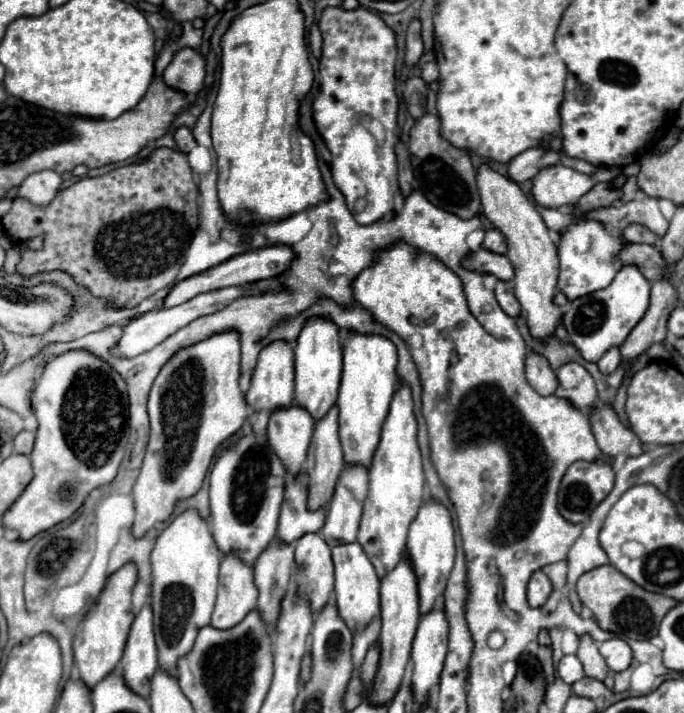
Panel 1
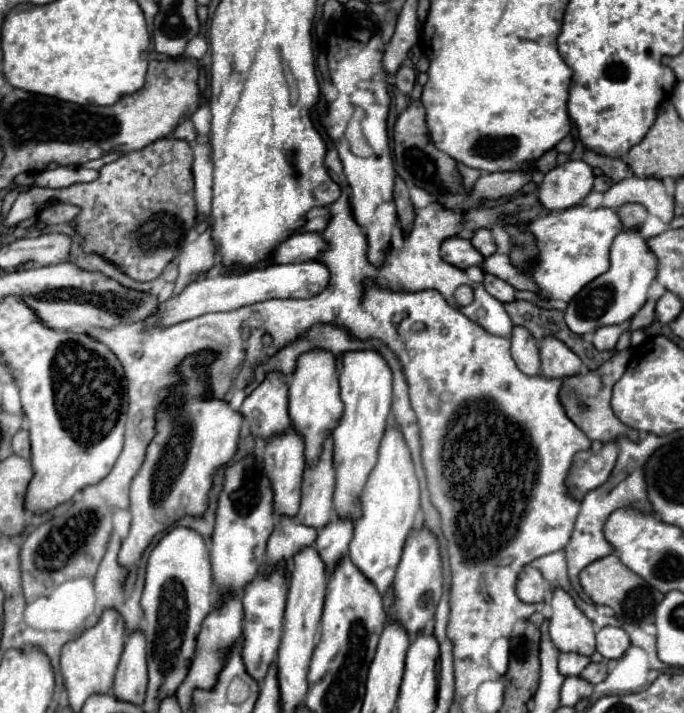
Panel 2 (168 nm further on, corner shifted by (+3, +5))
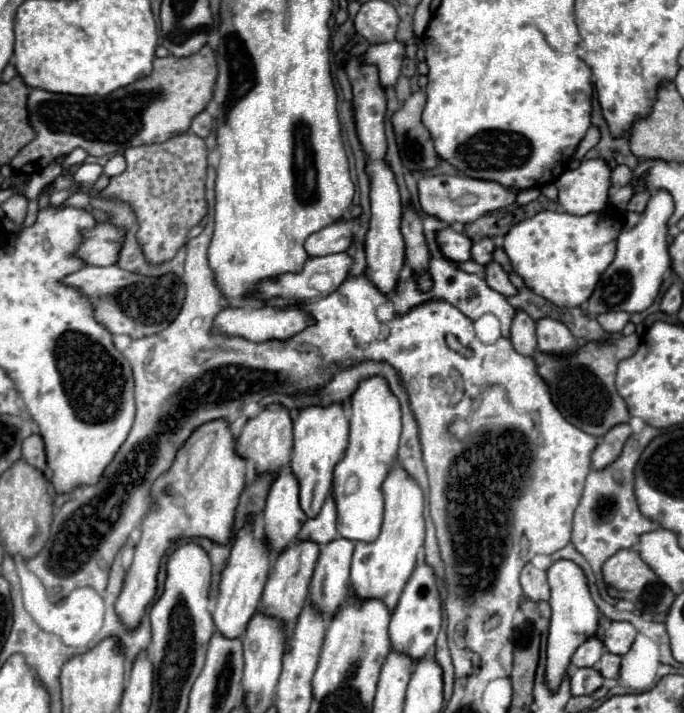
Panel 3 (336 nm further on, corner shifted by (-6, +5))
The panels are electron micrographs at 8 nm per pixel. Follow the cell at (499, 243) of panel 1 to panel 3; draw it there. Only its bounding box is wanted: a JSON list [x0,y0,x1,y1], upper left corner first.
[472,238,494,264]

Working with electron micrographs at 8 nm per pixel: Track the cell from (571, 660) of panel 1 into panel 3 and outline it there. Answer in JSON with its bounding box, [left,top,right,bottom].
[572,636,604,668]

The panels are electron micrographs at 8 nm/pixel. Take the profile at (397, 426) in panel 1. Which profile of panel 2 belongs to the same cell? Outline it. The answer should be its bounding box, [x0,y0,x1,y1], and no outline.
[349,422,419,594]

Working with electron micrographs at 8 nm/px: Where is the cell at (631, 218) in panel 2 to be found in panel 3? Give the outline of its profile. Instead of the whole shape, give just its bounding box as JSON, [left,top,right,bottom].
[626,190,650,212]

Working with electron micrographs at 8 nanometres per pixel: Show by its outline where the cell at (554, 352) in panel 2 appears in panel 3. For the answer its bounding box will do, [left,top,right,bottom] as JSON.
[536,318,576,354]

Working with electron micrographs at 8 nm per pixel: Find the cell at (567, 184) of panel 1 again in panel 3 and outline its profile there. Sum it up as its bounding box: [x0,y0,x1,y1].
[556,158,610,216]

